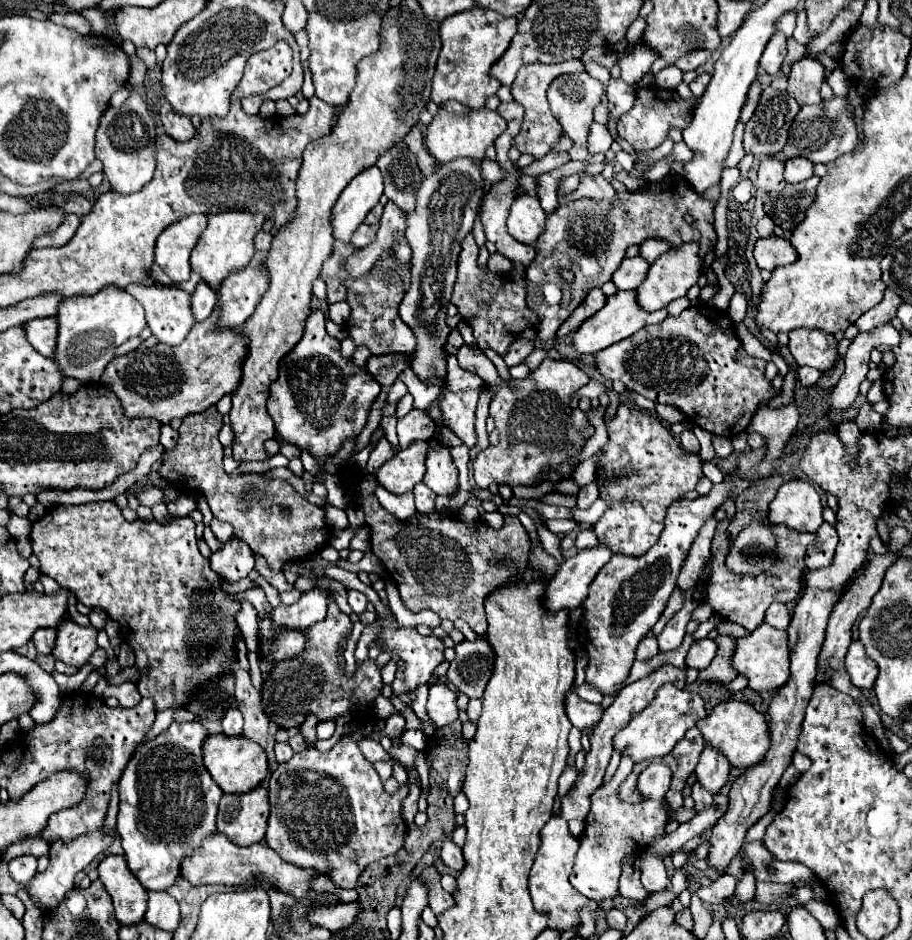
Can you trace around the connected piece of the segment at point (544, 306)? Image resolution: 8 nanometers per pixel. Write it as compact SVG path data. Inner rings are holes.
M685 179L681 181L661 181L652 183L651 192L639 190L639 192L625 192L619 194L617 204L609 202L595 202L589 198L581 198L575 202L567 202L559 206L545 224L543 236L537 240L537 256L535 260L527 266L527 304L529 308L537 314L539 322L535 326L535 336L541 342L547 342L555 336L557 328L569 318L569 314L583 302L589 290L599 288L601 284L609 282L613 272L619 268L621 260L625 258L625 250L633 244L641 244L649 238L659 238L667 240L673 248L693 242L695 236L703 236L703 242L699 244L701 254L705 256L709 248L715 246L717 234L715 234L714 205L698 195ZM685 214L689 214L694 219L694 224L687 224ZM559 270L571 270L575 274L573 284L567 284L561 276ZM553 282L561 288L563 300L557 306L549 306L541 294L541 286Z

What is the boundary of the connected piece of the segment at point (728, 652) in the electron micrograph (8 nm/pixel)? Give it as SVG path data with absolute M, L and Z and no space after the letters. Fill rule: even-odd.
M719 636L715 642L719 646L717 656L709 664L709 668L699 672L699 680L715 680L721 684L729 684L735 680L737 670L733 668L733 652L735 652L735 636Z

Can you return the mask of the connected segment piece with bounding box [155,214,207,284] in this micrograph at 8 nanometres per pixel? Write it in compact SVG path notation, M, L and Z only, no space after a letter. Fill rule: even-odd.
M205 214L187 216L161 232L155 246L155 262L161 270L173 278L175 284L189 280L189 254L199 242L207 226Z

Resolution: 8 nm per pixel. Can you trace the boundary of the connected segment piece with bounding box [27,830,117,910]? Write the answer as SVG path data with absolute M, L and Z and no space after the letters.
M95 830L95 832L87 832L87 834L81 834L79 838L75 840L69 840L69 842L63 842L63 840L55 840L51 844L51 850L49 850L49 866L43 874L37 874L29 886L27 886L27 892L29 896L33 896L37 900L37 906L41 910L49 910L53 906L57 906L65 892L73 888L73 878L77 872L81 872L83 868L87 868L97 856L101 856L117 838L117 832L105 832L105 830Z

